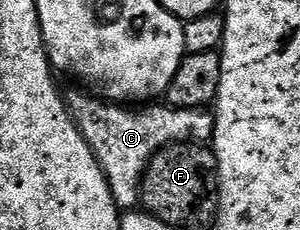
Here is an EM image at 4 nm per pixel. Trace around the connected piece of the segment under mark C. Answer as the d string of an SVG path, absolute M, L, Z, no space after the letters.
M85 93L68 94L69 113L83 139L87 139L111 187L111 195L118 210L129 211L138 204L144 169L158 150L178 143L212 142L215 117L205 109L175 109L165 103L153 103L148 107L126 107Z

